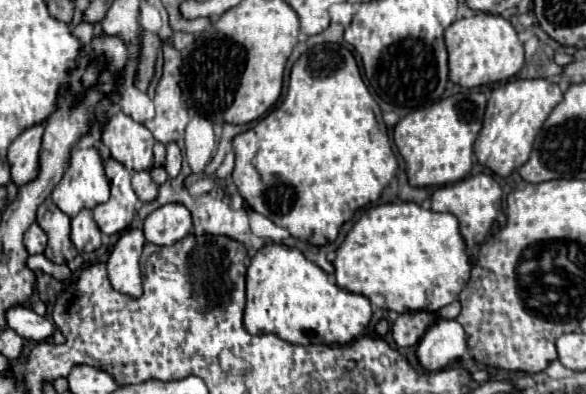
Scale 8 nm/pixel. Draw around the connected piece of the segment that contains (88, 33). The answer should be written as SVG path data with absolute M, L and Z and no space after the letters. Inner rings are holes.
M81 21L75 29L73 29L73 33L77 33L77 39L85 45L85 43L89 43L91 39L93 39L93 29L95 29L95 25L93 23L89 23L89 21Z

